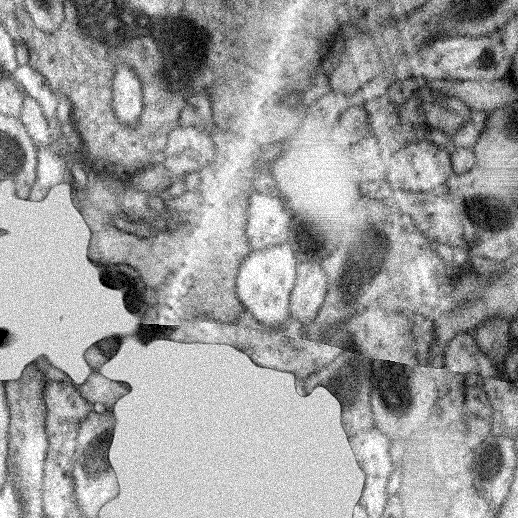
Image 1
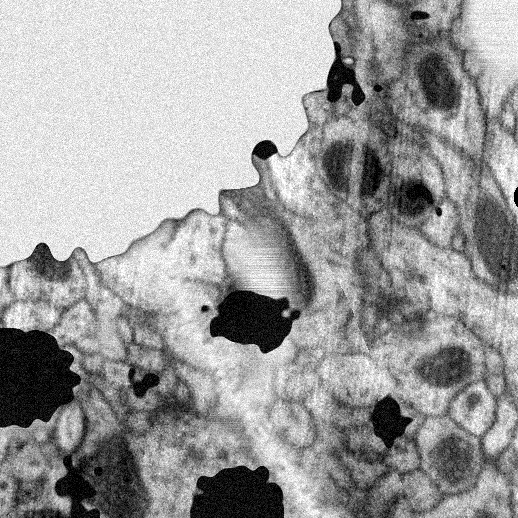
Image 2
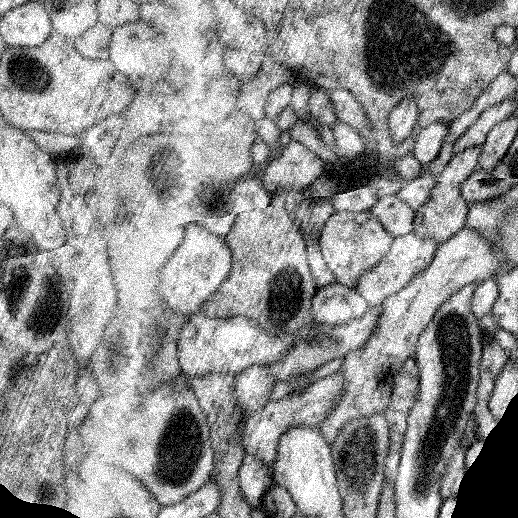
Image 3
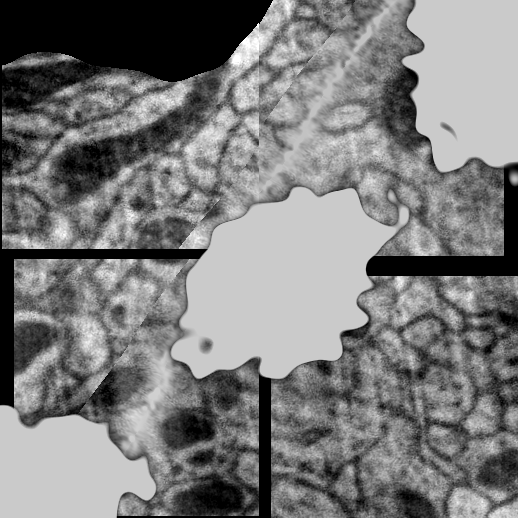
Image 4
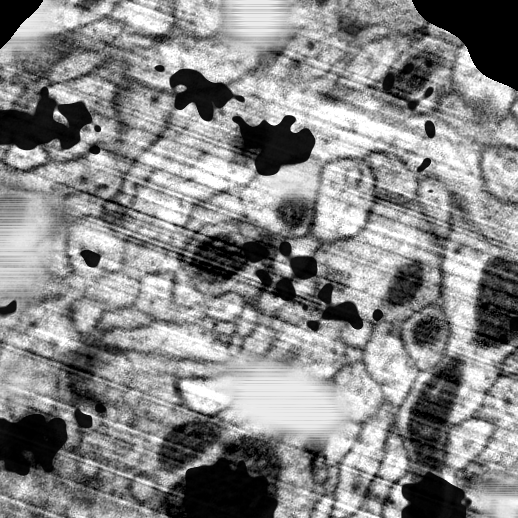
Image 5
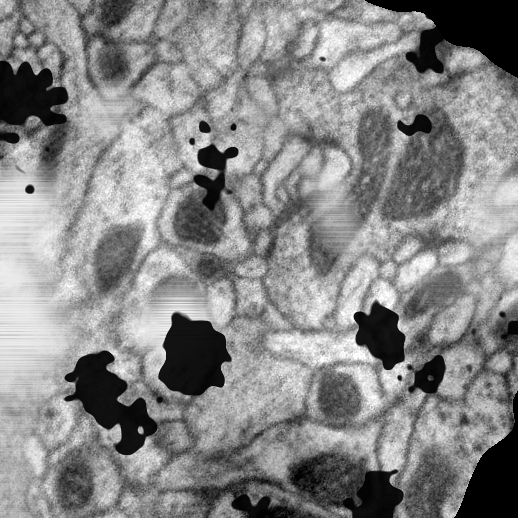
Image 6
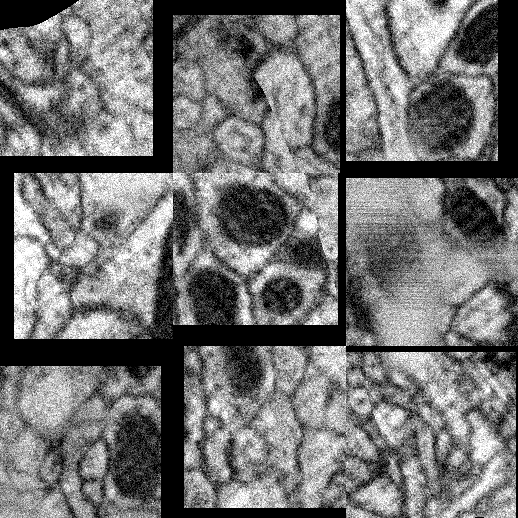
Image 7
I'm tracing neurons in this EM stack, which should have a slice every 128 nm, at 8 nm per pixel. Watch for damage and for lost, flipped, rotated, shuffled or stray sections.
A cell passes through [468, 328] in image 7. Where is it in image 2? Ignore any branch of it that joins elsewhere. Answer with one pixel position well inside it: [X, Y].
[27, 318]

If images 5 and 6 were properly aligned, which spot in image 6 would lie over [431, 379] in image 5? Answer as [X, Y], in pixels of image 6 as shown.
[383, 375]

